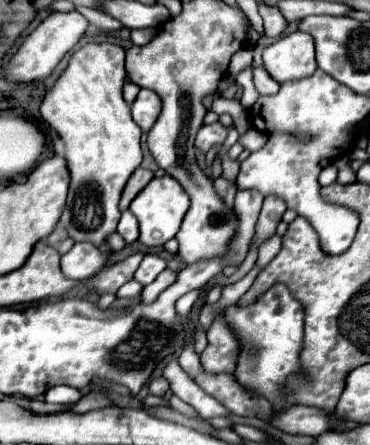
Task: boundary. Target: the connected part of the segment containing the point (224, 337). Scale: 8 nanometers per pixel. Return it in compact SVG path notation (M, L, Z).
M217 320L207 330L207 340L209 340L209 346L201 354L203 368L207 372L231 374L235 370L235 356L237 356L237 346L239 346L231 328L223 320Z

